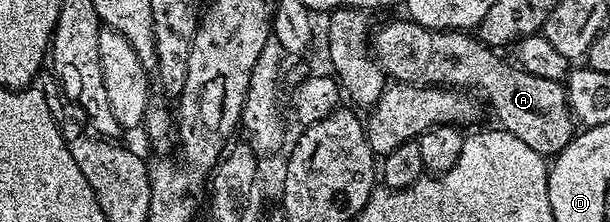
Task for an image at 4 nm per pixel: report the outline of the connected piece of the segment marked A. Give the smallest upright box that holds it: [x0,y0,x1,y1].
[372,18,576,158]

